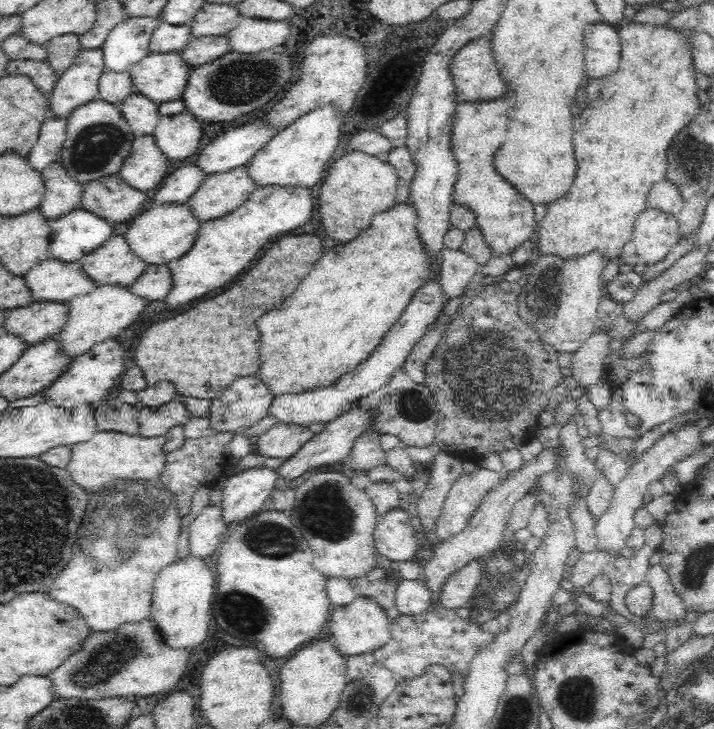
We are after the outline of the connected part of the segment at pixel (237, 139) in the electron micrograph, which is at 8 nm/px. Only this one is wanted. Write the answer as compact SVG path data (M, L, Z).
M260 118L246 121L214 138L198 154L196 162L207 176L247 165L280 131Z

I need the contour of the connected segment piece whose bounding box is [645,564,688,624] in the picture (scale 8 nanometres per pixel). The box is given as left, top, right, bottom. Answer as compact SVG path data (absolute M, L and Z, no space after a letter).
M661 564L649 567L645 580L650 583L650 588L654 591L652 610L646 615L655 616L655 618L666 622L684 624L688 614L684 599L676 591L676 587L672 584L664 567Z

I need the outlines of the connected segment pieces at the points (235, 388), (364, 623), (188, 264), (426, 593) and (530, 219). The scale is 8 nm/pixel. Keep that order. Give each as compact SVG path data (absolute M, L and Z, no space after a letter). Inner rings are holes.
M254 376L239 378L231 382L222 395L212 399L208 417L210 417L212 427L217 429L218 432L238 432L238 430L245 426L256 423L268 415L272 399L272 391L268 389L268 385L262 382L262 379L258 378L258 376L256 378Z
M356 597L350 604L332 607L329 616L331 639L344 658L364 652L374 652L387 644L391 637L389 618L378 601L372 597Z
M268 184L259 187L250 199L234 212L204 221L194 247L168 263L174 279L174 286L164 299L168 300L168 306L174 308L192 302L196 300L196 296L208 294L210 290L232 282L270 240L310 220L316 210L314 197L312 189L307 187Z
M423 578L401 580L396 588L396 606L400 614L416 616L433 605L434 593Z
M508 92L506 96L486 101L464 101L456 106L456 120L452 128L452 151L456 155L459 165L458 181L454 187L453 202L466 204L474 210L477 220L476 224L484 234L486 243L492 248L493 255L496 257L510 257L514 255L518 248L521 248L534 232L537 231L538 222L535 219L535 205L527 200L510 182L506 182L502 176L496 174L494 168L494 156L502 146L504 138L502 134L506 132L504 122L514 116L514 104L516 96L514 92Z

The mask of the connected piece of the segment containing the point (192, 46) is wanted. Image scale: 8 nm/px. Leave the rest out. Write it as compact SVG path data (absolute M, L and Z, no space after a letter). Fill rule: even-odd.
M226 34L192 38L180 53L190 65L197 67L206 61L216 60L228 51L230 51L230 41Z

